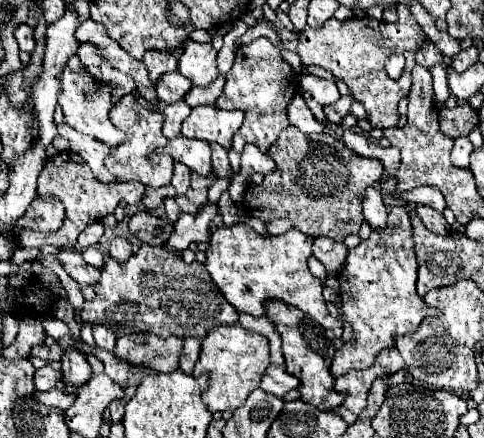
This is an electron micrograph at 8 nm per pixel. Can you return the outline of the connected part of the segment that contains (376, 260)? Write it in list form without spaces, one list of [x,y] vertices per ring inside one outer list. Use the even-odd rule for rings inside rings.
[[[393,208],[387,218],[387,226],[383,230],[373,230],[367,240],[363,240],[359,246],[351,248],[345,260],[345,266],[341,272],[349,272],[349,280],[339,280],[339,296],[341,296],[341,312],[345,320],[353,326],[353,338],[343,344],[341,350],[335,352],[331,374],[335,378],[347,374],[349,370],[363,370],[369,368],[375,362],[375,356],[383,350],[393,346],[395,336],[411,334],[417,330],[419,322],[431,314],[431,308],[425,306],[421,296],[415,290],[417,280],[417,256],[415,256],[415,244],[413,244],[413,228],[411,220],[405,212],[405,208]]]

